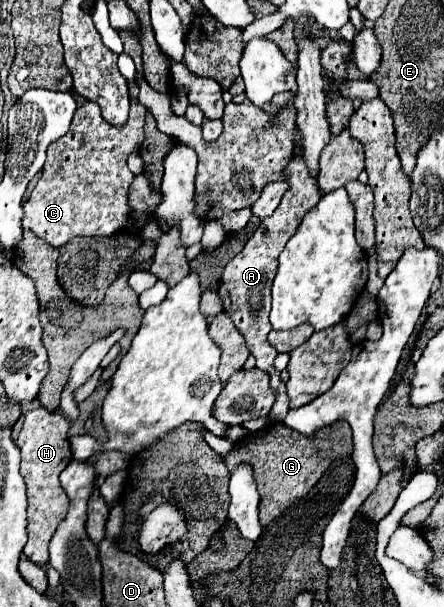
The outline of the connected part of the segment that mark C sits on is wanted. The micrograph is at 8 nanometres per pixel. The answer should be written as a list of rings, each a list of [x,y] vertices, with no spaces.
[[[85,102],[79,106],[69,132],[47,148],[41,178],[23,204],[23,228],[35,232],[53,248],[61,248],[75,236],[113,236],[125,228],[127,196],[133,182],[127,156],[141,146],[143,124],[145,108],[139,102],[131,102],[129,120],[121,128],[107,124],[97,104]]]

